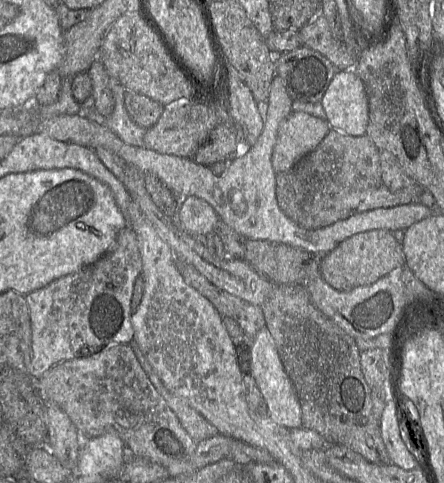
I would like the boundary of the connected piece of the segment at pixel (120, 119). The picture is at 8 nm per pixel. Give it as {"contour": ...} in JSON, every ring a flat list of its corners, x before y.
{"contour":[[110,80,110,90,114,98,114,108,111,115,104,117,95,108,92,108,85,117,107,127,126,144,144,147,143,138,147,129,137,125,129,117,124,106,124,95,127,90,116,80]]}

